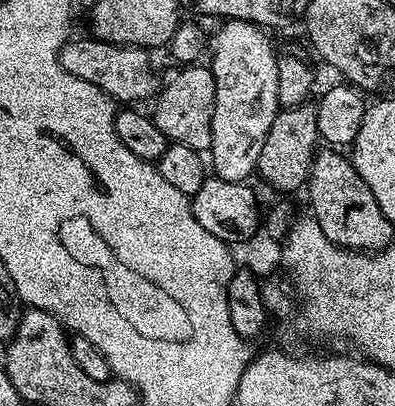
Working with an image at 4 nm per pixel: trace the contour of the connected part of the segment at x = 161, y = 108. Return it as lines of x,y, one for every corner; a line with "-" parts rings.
197,63
177,68
172,78
163,82
154,98
158,131
166,135
169,142
185,145
191,149
208,151
212,148
212,124
214,123
214,75
207,64

